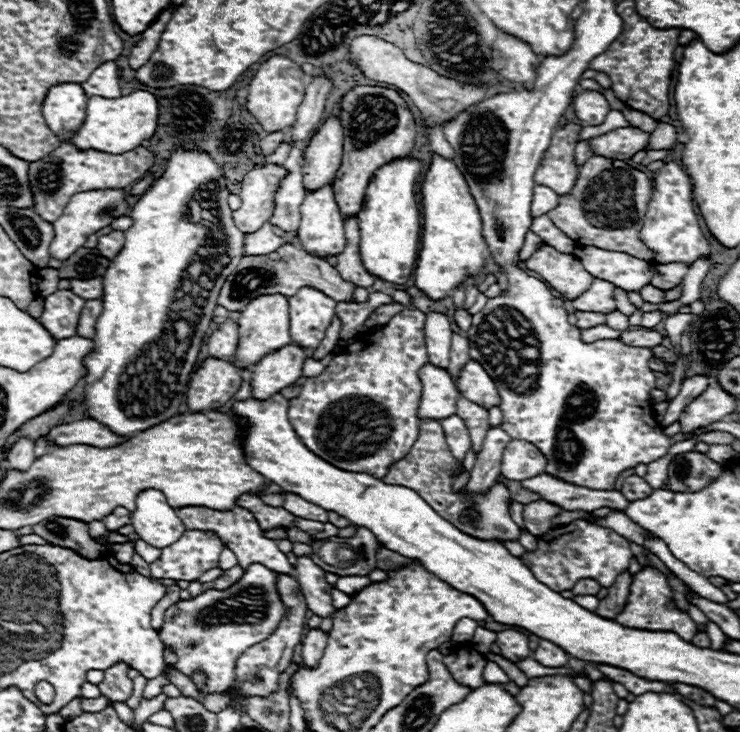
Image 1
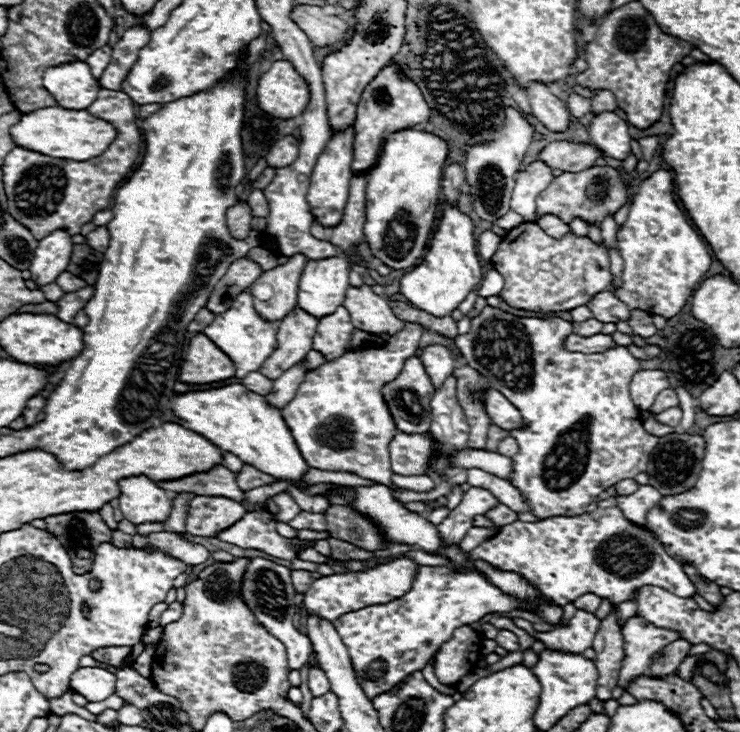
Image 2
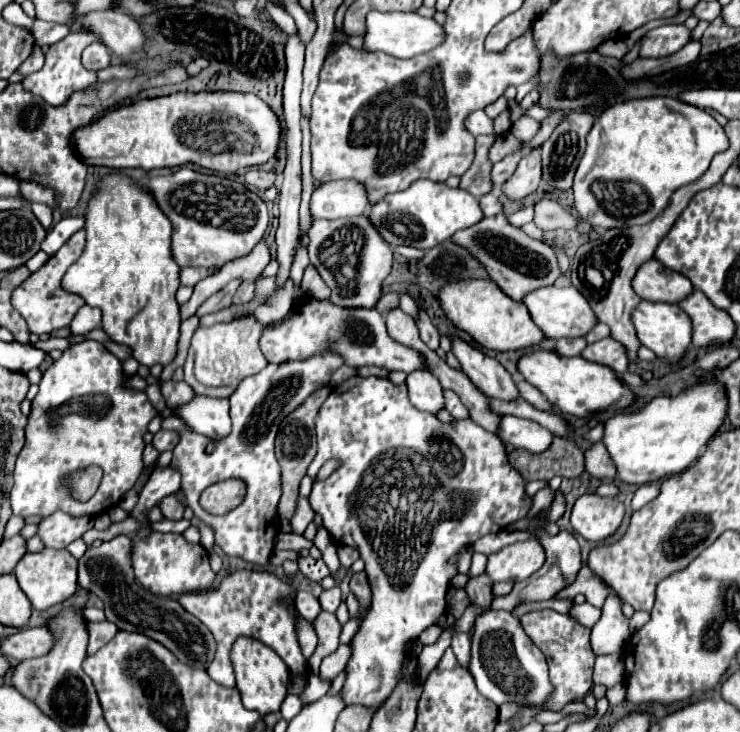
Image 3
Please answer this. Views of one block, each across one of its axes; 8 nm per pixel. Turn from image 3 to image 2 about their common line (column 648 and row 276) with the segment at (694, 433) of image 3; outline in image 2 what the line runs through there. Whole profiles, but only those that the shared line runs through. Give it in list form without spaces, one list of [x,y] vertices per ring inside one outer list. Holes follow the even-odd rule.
[[[446,206],[438,230],[432,236],[430,248],[422,258],[422,264],[418,264],[400,278],[400,294],[406,296],[406,300],[418,310],[442,318],[442,316],[450,316],[450,312],[458,308],[458,304],[466,298],[466,294],[470,294],[480,286],[482,274],[484,270],[476,254],[472,220],[466,214],[462,214],[458,208]]]

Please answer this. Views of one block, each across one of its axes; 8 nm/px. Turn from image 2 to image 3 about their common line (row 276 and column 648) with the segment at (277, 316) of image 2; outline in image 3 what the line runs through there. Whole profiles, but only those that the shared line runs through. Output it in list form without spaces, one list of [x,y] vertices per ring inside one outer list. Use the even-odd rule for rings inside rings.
[[[656,258],[640,264],[640,270],[636,270],[632,278],[632,288],[642,300],[670,304],[680,302],[694,290],[688,278],[684,278],[680,272],[668,270],[664,264],[656,262]]]

